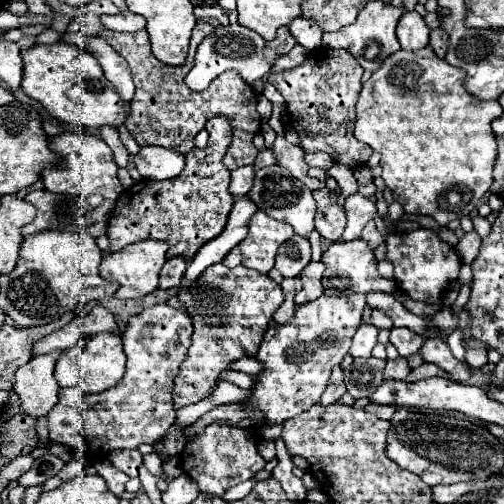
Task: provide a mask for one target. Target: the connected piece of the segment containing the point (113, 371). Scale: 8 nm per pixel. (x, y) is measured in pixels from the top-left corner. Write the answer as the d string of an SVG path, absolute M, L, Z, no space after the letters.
M104 332L104 334L90 336L84 348L74 346L64 350L56 362L54 376L62 388L76 386L86 394L94 394L94 392L102 392L116 386L124 374L124 364L126 364L126 356L122 350L122 336Z

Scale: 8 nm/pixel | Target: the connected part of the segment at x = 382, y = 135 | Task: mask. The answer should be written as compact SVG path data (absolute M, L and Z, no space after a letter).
M430 46L414 52L398 50L382 62L368 82L364 82L356 104L354 136L382 154L382 178L396 202L402 204L404 212L428 214L442 226L476 210L494 180L492 170L498 146L490 124L502 114L502 106L498 100L482 102L472 98L462 86L464 74L464 70L438 58Z

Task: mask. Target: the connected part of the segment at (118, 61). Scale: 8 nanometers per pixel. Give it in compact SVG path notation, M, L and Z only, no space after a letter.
M64 32L62 42L78 44L78 46L86 48L100 62L100 66L104 68L106 78L116 86L120 96L126 102L132 98L134 84L132 84L132 78L130 78L130 66L126 66L126 60L110 44L106 44L106 40L102 40L98 36L84 36L84 34Z

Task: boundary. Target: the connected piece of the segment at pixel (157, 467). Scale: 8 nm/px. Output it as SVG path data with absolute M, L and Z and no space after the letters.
M155 452L143 456L143 465L153 475L158 477L163 475L161 470L162 461Z

